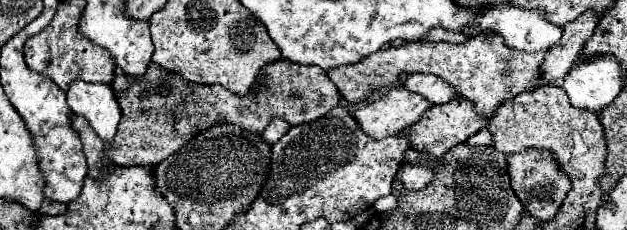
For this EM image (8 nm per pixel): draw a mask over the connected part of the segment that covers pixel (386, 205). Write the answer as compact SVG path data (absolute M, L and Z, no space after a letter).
M389 194L389 196L385 196L385 198L379 198L379 200L373 204L375 212L389 212L389 210L393 210L395 206L397 206L397 196L393 196L393 194Z

